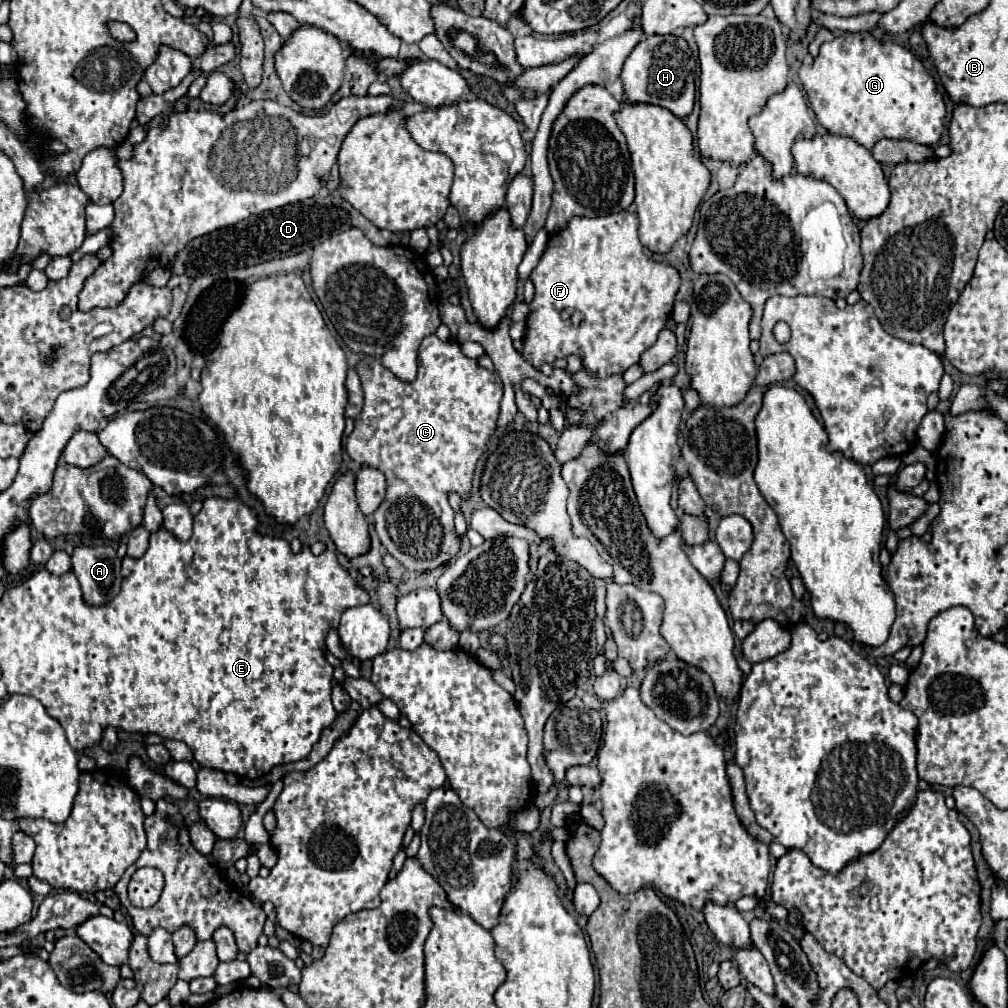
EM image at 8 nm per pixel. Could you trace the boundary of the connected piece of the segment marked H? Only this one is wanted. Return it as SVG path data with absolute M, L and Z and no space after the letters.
M649 35L635 45L623 71L623 97L631 103L655 103L667 107L673 115L685 119L695 103L695 59L683 37Z

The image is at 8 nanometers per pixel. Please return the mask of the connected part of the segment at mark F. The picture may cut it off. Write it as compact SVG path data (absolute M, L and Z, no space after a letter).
M619 211L591 219L573 217L563 231L549 237L549 245L531 273L531 281L535 285L535 297L529 303L531 313L523 337L523 359L535 369L541 369L543 363L551 365L555 359L577 355L591 375L605 379L637 363L657 341L659 331L671 315L681 277L669 263L659 263L645 255L637 237L637 213Z

